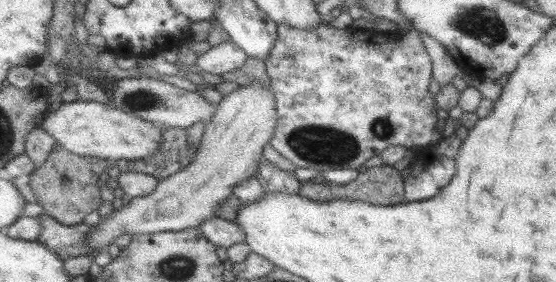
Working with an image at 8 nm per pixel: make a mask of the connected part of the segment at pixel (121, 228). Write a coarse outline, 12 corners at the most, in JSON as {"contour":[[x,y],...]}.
{"contour":[[257,80],[217,105],[194,162],[90,232],[180,232],[218,218],[278,126]]}

